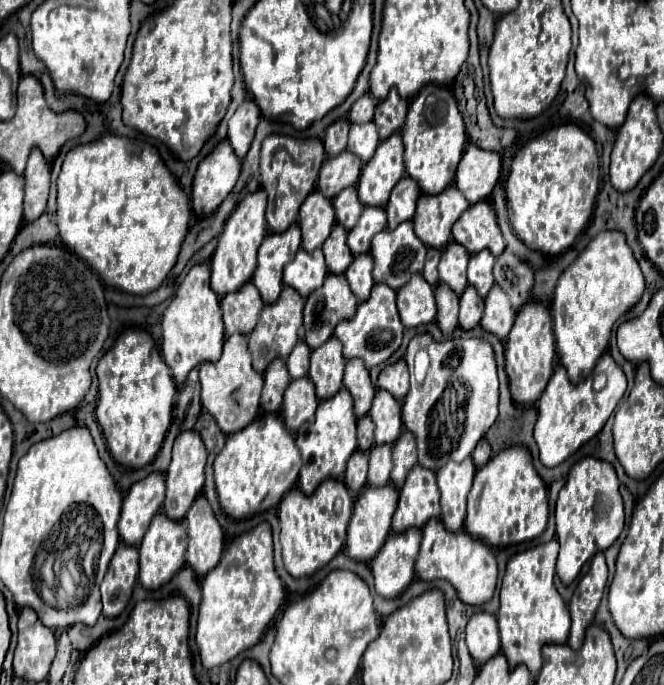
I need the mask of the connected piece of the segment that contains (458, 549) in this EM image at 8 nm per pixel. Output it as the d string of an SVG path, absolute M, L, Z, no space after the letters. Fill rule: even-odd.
M429 520L423 528L421 550L415 562L415 572L419 580L447 580L455 590L461 602L471 606L481 606L493 598L497 586L497 560L489 546L481 544L481 540L473 540L465 536L465 532L449 532L441 524L441 520Z

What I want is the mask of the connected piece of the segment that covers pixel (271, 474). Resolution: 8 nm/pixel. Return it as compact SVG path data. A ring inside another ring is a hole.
M261 414L241 432L227 438L225 448L215 458L215 484L223 512L235 520L265 512L277 506L283 496L297 484L301 470L301 454L295 438L285 432L279 414Z

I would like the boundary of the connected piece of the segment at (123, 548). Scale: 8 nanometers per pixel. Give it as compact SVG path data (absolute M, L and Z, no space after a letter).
M119 544L101 584L105 618L117 618L127 606L137 582L137 568L137 548L129 548L129 544Z

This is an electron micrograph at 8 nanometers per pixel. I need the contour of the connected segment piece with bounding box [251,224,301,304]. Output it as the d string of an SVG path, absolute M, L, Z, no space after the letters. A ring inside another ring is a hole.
M297 224L289 226L283 234L271 232L261 244L259 264L253 274L253 284L261 292L265 304L273 304L283 288L283 266L293 260L301 246L301 230Z

